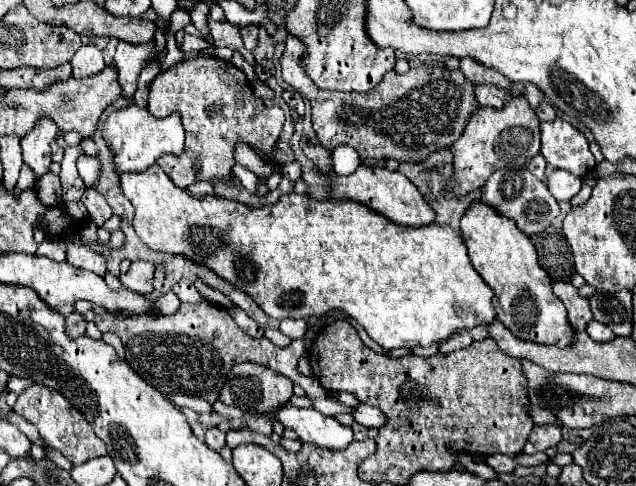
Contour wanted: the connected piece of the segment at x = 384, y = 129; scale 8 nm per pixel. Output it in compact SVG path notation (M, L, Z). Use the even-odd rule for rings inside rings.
M289 34L281 56L283 80L309 98L313 110L313 130L319 142L327 150L347 144L361 154L361 160L395 158L399 162L423 162L431 152L449 148L455 140L459 140L463 126L467 126L467 120L471 120L479 108L479 104L475 104L475 84L467 84L467 78L459 68L447 70L421 66L411 68L405 74L391 70L371 92L345 94L317 88L307 72L303 72L299 56L303 56L303 44Z

